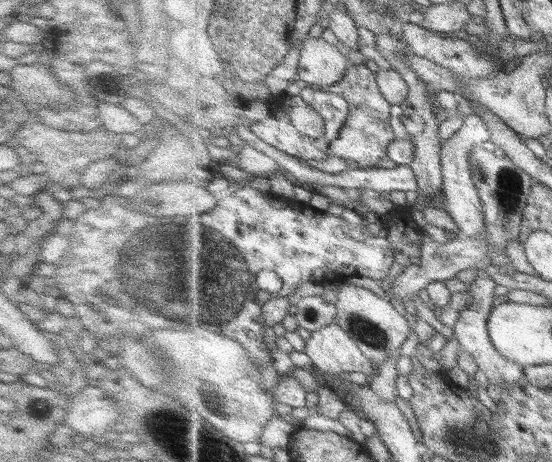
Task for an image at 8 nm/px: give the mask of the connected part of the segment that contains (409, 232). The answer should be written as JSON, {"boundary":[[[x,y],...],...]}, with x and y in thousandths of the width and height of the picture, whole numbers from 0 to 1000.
{"boundary":[[[736,448],[707,463],[690,468],[690,481],[696,494],[703,498],[701,517],[710,530],[736,550],[741,558],[764,558],[764,511],[757,506],[757,485],[750,478],[745,459],[748,448]]]}

